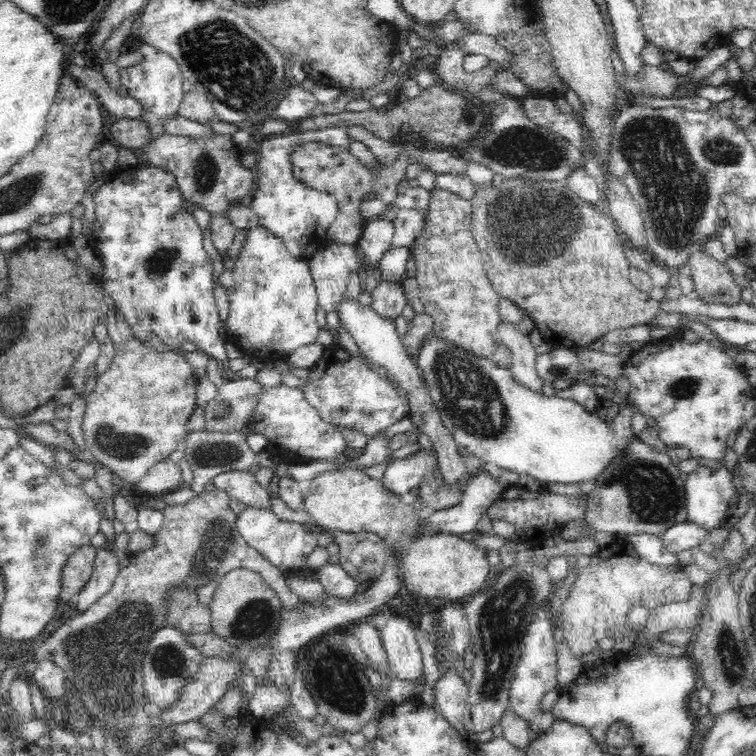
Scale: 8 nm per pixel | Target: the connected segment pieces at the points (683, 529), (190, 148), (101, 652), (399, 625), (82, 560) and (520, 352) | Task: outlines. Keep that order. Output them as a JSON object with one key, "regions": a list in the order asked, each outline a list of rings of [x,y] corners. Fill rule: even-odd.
{"regions":[[[[684,521],[674,524],[666,531],[659,532],[659,540],[670,552],[678,553],[681,550],[697,546],[708,538],[708,532],[702,531],[698,525]]],[[[213,130],[205,135],[158,133],[153,139],[150,139],[150,142],[139,148],[140,156],[146,163],[177,174],[182,193],[190,199],[190,202],[214,213],[210,238],[221,256],[221,260],[225,261],[225,271],[233,269],[230,250],[236,240],[238,229],[227,220],[219,218],[219,212],[227,204],[248,200],[252,193],[252,186],[254,186],[254,174],[250,168],[242,165],[243,150],[234,141],[234,134],[234,132],[218,134]]],[[[218,486],[214,488],[214,490],[205,490],[202,489],[200,492],[195,493],[193,498],[190,500],[186,500],[184,504],[161,504],[159,503],[159,507],[163,510],[163,524],[162,527],[155,532],[156,535],[156,548],[152,548],[152,550],[146,551],[138,551],[137,553],[132,553],[129,556],[128,566],[121,568],[118,571],[118,574],[115,576],[115,579],[112,581],[110,588],[107,588],[105,593],[102,593],[102,596],[98,597],[98,600],[95,600],[88,608],[85,608],[81,611],[81,614],[71,615],[66,622],[62,622],[56,630],[50,633],[50,636],[43,640],[41,644],[34,644],[32,648],[34,648],[35,659],[33,663],[38,662],[40,658],[50,658],[57,662],[59,666],[62,666],[64,670],[69,674],[73,674],[76,676],[74,680],[76,680],[76,684],[78,684],[78,688],[82,690],[82,692],[88,692],[88,694],[92,694],[92,696],[124,696],[124,698],[96,698],[94,700],[94,704],[96,704],[96,708],[100,710],[100,712],[116,712],[116,714],[92,714],[93,720],[99,721],[103,727],[105,725],[112,726],[120,729],[124,733],[133,726],[133,716],[132,714],[120,714],[120,712],[132,712],[132,710],[137,711],[138,709],[142,709],[143,704],[143,676],[141,673],[142,667],[142,656],[144,656],[144,649],[147,643],[147,640],[150,638],[151,632],[154,632],[155,628],[160,628],[167,625],[165,622],[165,618],[163,618],[163,610],[161,610],[161,596],[163,592],[171,587],[176,581],[188,581],[188,583],[192,583],[192,585],[200,586],[205,582],[208,582],[212,579],[218,579],[218,581],[222,580],[223,576],[230,572],[231,570],[236,570],[236,568],[247,568],[248,570],[252,570],[260,574],[260,576],[268,582],[270,588],[273,588],[276,591],[276,594],[280,597],[281,604],[283,607],[289,607],[294,603],[299,601],[298,593],[294,592],[292,587],[288,586],[288,580],[286,580],[286,576],[282,573],[282,569],[279,566],[274,565],[270,559],[267,559],[266,556],[262,555],[258,549],[248,545],[248,541],[242,537],[242,533],[238,531],[238,520],[239,516],[232,510],[232,499],[233,496],[230,495],[230,491],[226,491],[226,489],[222,489]]],[[[396,618],[380,630],[390,674],[400,680],[422,678],[424,658],[414,626],[403,618]]],[[[90,543],[78,545],[70,556],[66,557],[59,572],[59,595],[61,602],[70,602],[71,596],[78,593],[92,572],[92,561],[96,547]]],[[[504,321],[498,326],[497,340],[498,344],[504,343],[512,349],[513,360],[509,370],[514,384],[526,391],[542,393],[546,384],[536,370],[537,353],[528,336],[518,334],[511,323]]]]}

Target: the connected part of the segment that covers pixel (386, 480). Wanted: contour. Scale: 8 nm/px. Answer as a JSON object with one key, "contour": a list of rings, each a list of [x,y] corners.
{"contour":[[[420,452],[403,460],[388,464],[380,484],[392,495],[409,499],[409,492],[419,480],[431,471],[437,458],[428,452]]]}

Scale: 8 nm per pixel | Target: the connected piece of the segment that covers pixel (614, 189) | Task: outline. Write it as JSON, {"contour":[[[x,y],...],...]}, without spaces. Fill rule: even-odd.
{"contour":[[[608,178],[608,211],[625,241],[643,251],[645,245],[645,224],[639,206],[620,180]]]}

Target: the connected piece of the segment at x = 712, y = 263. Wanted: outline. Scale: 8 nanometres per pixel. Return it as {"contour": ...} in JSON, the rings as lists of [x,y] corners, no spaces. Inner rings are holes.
{"contour":[[[696,251],[691,254],[685,270],[694,286],[692,295],[701,304],[723,304],[730,308],[743,302],[743,288],[734,280],[730,269],[708,253]]]}

